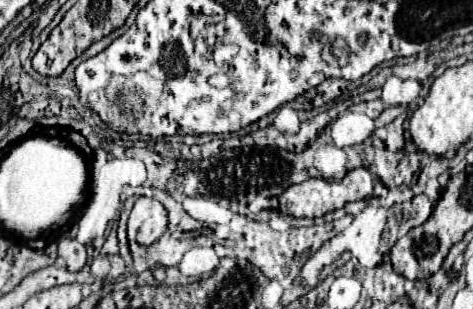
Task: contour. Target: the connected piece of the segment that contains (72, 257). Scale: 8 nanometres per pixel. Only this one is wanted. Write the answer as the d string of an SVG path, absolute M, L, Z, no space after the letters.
M63 239L59 243L59 257L65 261L65 267L69 271L81 271L85 261L87 261L87 253L85 253L85 245L81 245L77 239Z

